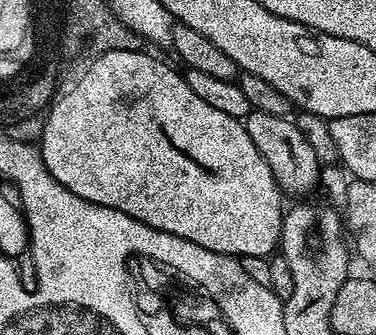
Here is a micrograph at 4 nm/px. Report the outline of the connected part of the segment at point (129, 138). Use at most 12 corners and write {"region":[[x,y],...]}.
{"region":[[145,52],[51,104],[49,173],[205,249],[270,256],[240,120]]}

